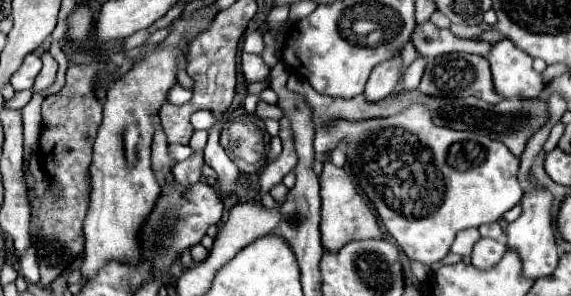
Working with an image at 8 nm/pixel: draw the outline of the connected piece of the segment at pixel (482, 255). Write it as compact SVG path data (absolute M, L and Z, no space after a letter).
M479 239L475 243L475 247L473 247L471 263L477 269L491 269L503 257L505 251L507 251L507 247L501 241L495 241L495 239Z

